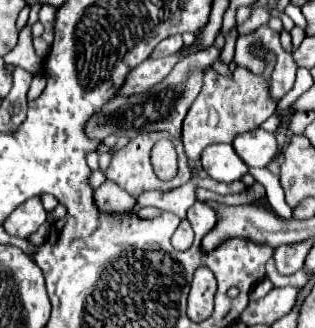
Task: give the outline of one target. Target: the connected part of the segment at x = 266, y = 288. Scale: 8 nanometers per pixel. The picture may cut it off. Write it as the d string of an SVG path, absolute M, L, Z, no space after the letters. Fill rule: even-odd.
M263 279L250 292L250 301L255 301L263 298L263 296L266 296L273 288L274 285L269 279Z

